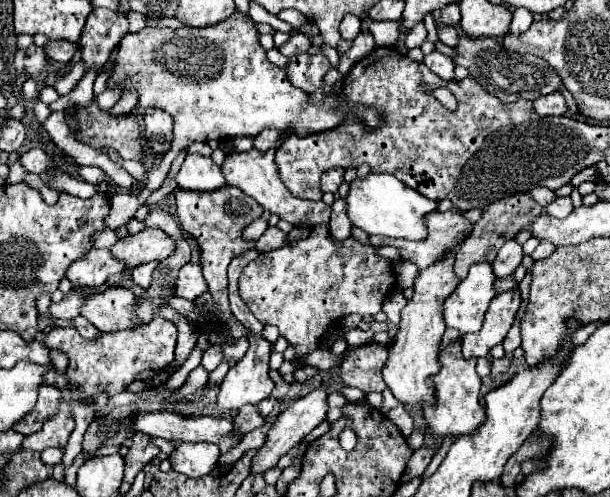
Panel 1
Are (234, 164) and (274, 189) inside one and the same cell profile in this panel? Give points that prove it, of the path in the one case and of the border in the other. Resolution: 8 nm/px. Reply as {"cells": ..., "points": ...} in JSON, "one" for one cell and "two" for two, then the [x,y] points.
{"cells":"one","points":[[273,190]]}

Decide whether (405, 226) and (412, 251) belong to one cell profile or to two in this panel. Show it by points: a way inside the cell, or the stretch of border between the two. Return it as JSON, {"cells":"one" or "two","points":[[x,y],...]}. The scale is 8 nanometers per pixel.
{"cells":"two","points":[[370,235],[422,241],[427,237],[425,217],[435,211]]}

